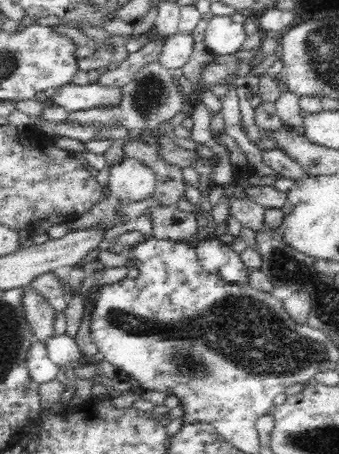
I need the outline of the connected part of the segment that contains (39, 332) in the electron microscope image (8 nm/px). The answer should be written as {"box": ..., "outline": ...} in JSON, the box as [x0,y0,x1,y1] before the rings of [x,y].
{"box":[21,285,55,343],"outline":[[[31,285],[23,287],[21,293],[21,307],[25,311],[25,319],[31,325],[31,331],[35,333],[37,341],[47,343],[49,339],[53,339],[55,331],[55,307],[43,297],[39,295]]]}

